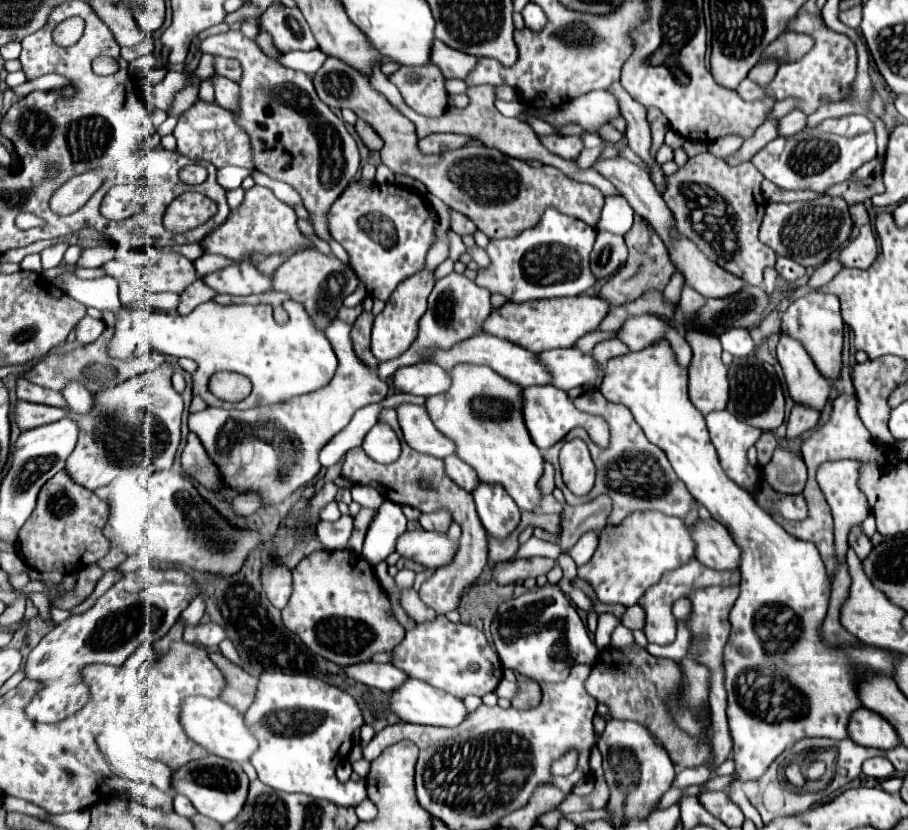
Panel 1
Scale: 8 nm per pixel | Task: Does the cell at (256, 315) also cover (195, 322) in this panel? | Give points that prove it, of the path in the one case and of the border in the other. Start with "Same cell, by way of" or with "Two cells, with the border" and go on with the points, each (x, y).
Same cell, by way of (239, 325)

